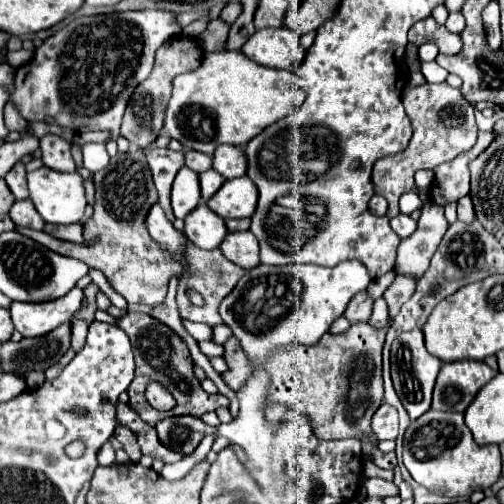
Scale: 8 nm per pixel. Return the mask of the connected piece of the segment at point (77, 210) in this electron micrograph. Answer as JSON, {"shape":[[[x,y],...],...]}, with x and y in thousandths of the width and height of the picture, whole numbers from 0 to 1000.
{"shape":[[[81,331],[77,339],[65,339],[54,347],[58,359],[58,383],[69,415],[77,427],[105,446],[141,446],[157,442],[161,431],[169,427],[173,395],[169,395],[169,371],[165,371],[165,351],[149,343],[117,343],[93,331]]]}

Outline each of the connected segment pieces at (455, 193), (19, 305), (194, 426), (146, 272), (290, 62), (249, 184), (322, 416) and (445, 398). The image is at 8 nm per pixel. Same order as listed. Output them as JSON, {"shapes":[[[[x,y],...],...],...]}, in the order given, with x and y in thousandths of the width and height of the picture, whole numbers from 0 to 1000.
{"shapes":[[[[950,260],[950,272],[946,272],[946,284],[907,308],[899,319],[891,323],[879,323],[871,331],[863,331],[863,363],[859,375],[855,375],[855,395],[867,399],[867,403],[891,403],[891,399],[907,399],[915,395],[919,387],[931,383],[931,335],[927,335],[927,323],[935,315],[942,315],[974,280],[978,280],[982,264],[966,264],[966,260]]],[[[145,569],[133,585],[105,597],[85,597],[85,601],[26,597],[18,617],[30,653],[46,669],[81,669],[113,653],[117,645],[141,637],[149,617],[161,609],[161,593],[165,577]]],[[[359,823],[359,827],[331,827],[308,843],[315,875],[359,903],[375,903],[399,879],[403,867],[427,863],[431,851],[407,843],[395,827]]],[[[232,304],[216,331],[185,347],[188,363],[188,419],[165,454],[165,482],[117,478],[89,458],[30,450],[42,466],[73,478],[77,486],[121,502],[129,510],[153,510],[177,530],[192,530],[208,542],[216,565],[252,593],[252,601],[319,605],[331,585],[331,562],[339,546],[359,538],[359,522],[347,518],[315,482],[304,482],[288,458],[288,423],[312,399],[304,351],[288,315],[288,304]]],[[[565,50],[550,58],[506,62],[478,101],[498,121],[542,137],[569,137],[605,117],[605,97],[593,85],[593,69]]],[[[490,347],[454,355],[411,399],[411,411],[442,435],[498,431],[510,411],[510,371],[502,367],[502,359]]],[[[776,633],[764,649],[748,653],[736,641],[704,641],[685,661],[645,661],[637,669],[637,681],[621,688],[558,688],[550,704],[530,724],[530,736],[538,744],[538,772],[530,784],[530,796],[554,796],[573,808],[585,808],[589,815],[613,823],[621,851],[637,871],[685,871],[685,867],[708,867],[716,871],[720,859],[732,859],[736,871],[748,883],[748,867],[740,863],[732,835],[748,808],[760,800],[760,752],[756,752],[756,692],[764,681],[764,665],[776,649]]],[[[903,716],[879,720],[859,772],[855,812],[919,819],[942,792],[946,776],[982,744],[958,716]]]]}

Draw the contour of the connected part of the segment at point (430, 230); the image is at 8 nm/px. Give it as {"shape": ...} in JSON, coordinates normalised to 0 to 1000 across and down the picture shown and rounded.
{"shape":[[[843,403],[839,415],[835,415],[835,435],[827,438],[827,454],[819,466],[812,466],[808,474],[796,478],[792,494],[788,494],[788,530],[796,530],[792,542],[804,542],[804,546],[827,546],[827,554],[847,538],[851,530],[851,518],[863,502],[863,494],[871,490],[883,458],[887,458],[891,442],[883,435],[883,423],[879,423],[879,407],[867,407],[867,403]]]}

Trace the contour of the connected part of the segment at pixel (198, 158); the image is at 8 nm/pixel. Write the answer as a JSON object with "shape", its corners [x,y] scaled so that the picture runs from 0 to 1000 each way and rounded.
{"shape":[[[371,300],[367,327],[391,343],[403,343],[403,339],[419,335],[419,312],[407,304],[395,304],[395,300]]]}

